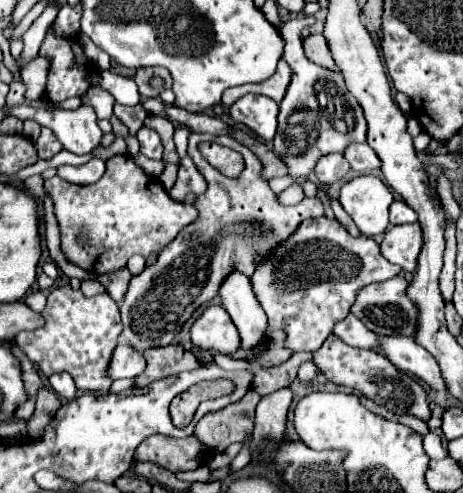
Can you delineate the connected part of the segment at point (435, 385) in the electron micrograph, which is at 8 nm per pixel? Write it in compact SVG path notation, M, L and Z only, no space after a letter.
M380 337L382 353L402 371L416 375L434 391L446 391L434 357L410 337Z

